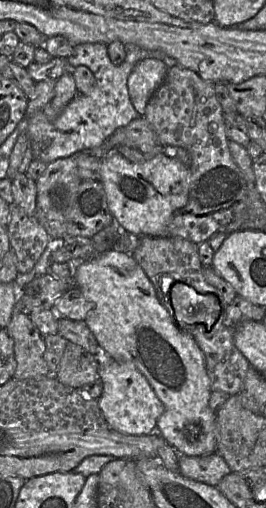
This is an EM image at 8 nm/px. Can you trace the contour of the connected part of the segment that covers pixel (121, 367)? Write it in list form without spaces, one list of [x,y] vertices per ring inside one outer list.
[[[104,350],[94,355],[99,361],[99,379],[103,392],[97,400],[106,422],[114,430],[128,435],[150,435],[157,429],[157,420],[164,406],[146,377],[133,365],[110,358]]]

